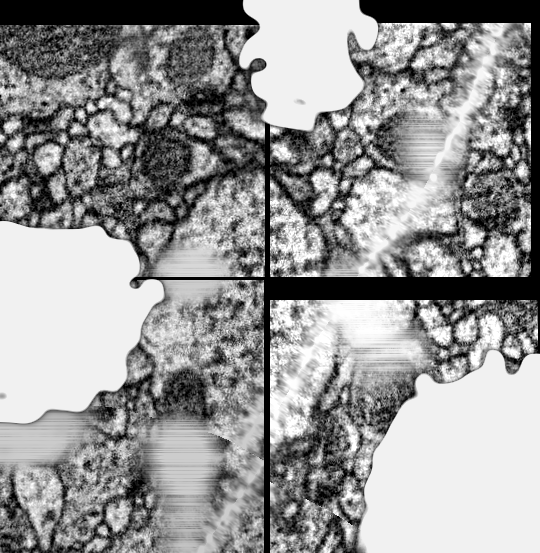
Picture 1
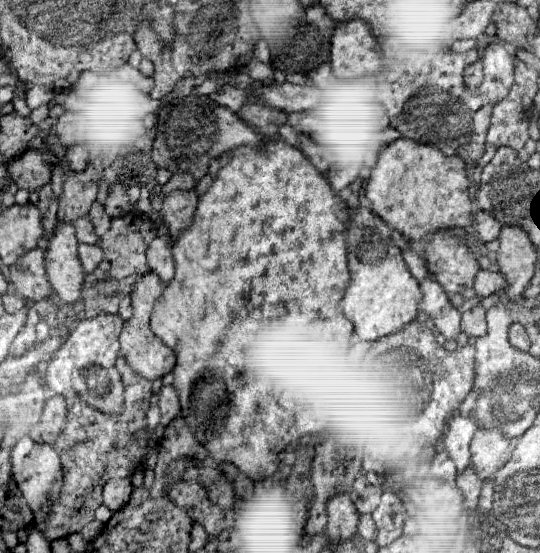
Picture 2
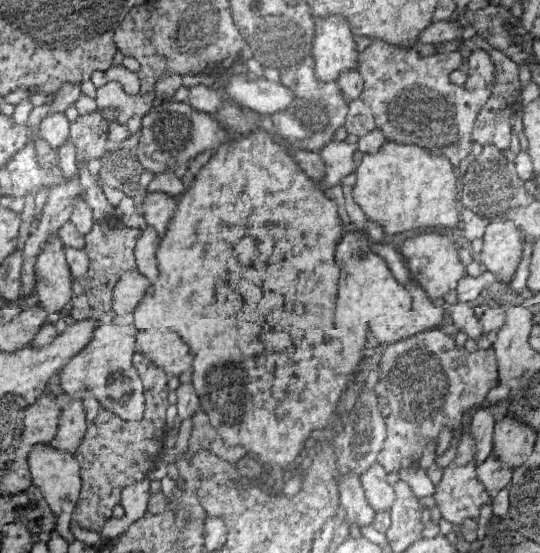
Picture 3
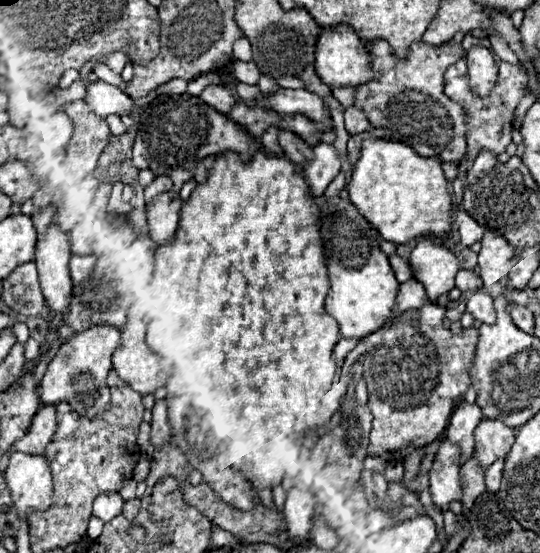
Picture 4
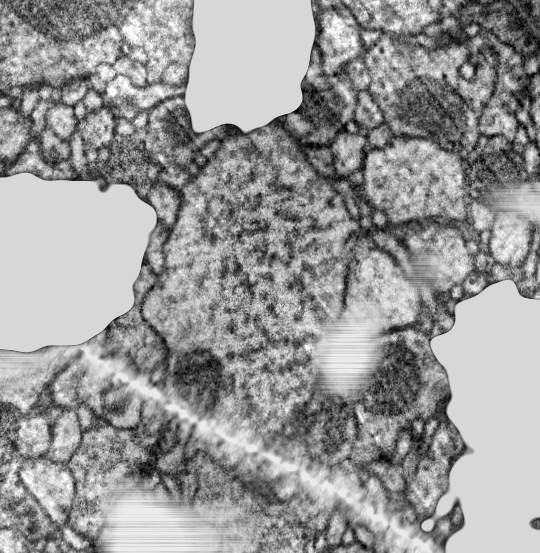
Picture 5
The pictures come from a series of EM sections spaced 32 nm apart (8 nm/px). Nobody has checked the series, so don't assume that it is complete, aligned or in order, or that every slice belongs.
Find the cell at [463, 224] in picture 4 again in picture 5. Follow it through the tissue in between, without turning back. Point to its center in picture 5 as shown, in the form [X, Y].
[483, 217]

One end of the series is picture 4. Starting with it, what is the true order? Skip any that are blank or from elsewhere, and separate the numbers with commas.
4, 2, 1, 3, 5

